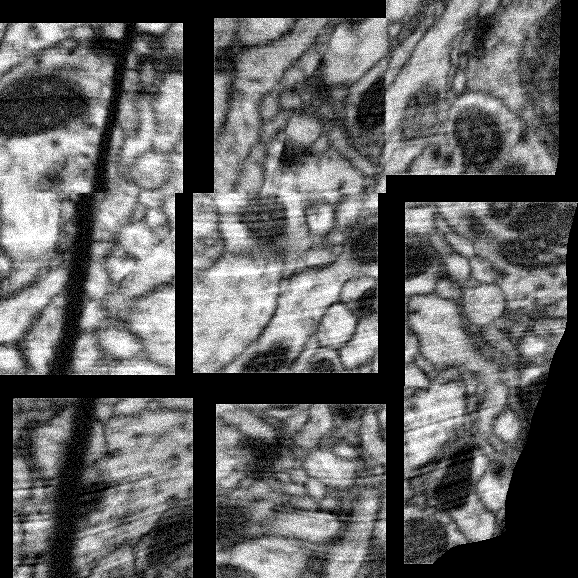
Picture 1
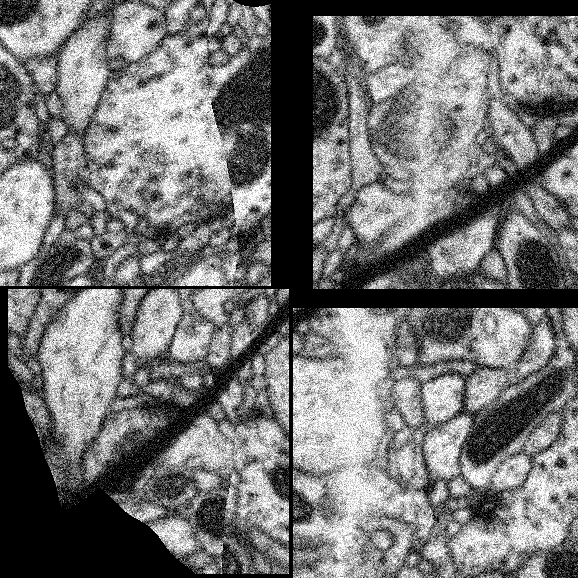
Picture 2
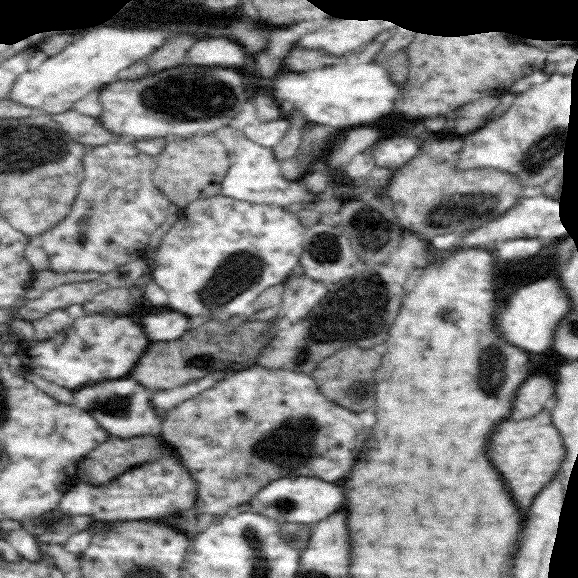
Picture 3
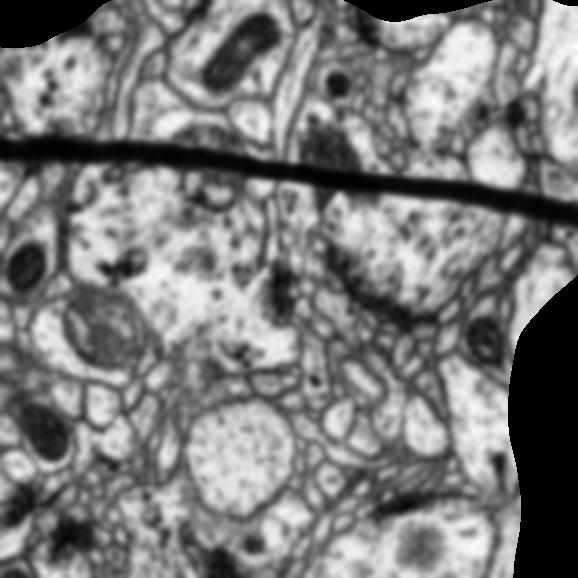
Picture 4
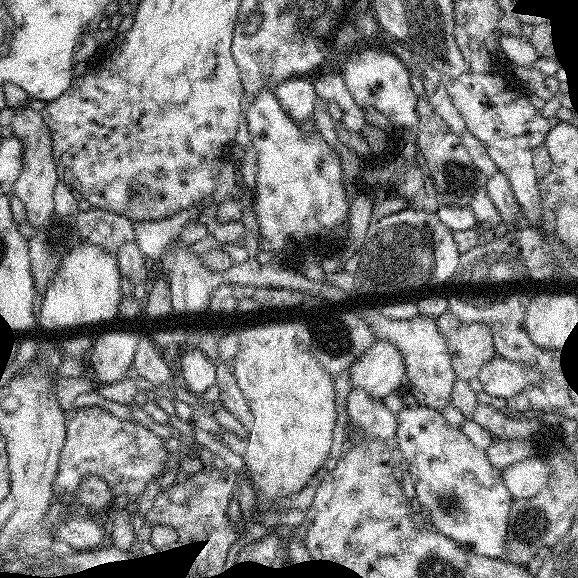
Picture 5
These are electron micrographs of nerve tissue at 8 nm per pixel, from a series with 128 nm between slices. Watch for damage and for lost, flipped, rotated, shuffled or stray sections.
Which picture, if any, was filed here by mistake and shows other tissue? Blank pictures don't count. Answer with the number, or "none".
3

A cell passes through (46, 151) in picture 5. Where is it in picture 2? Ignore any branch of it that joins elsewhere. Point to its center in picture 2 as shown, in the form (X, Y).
(81, 77)

